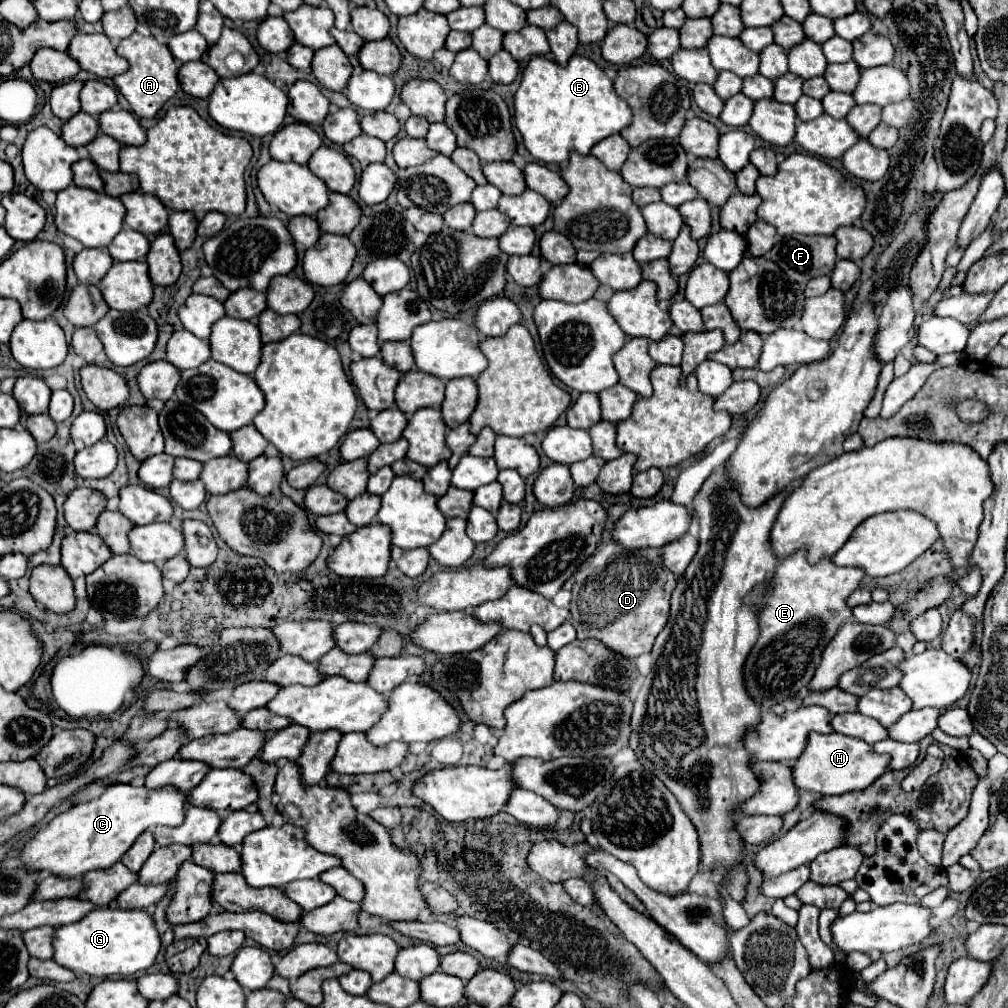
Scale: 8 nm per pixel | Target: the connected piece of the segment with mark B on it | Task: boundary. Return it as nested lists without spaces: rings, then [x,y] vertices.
[[[536,56],[532,58],[522,74],[522,84],[514,96],[516,108],[516,128],[522,132],[524,144],[534,158],[542,158],[542,162],[558,162],[550,158],[560,158],[566,162],[570,152],[576,150],[580,154],[590,154],[592,146],[610,134],[618,134],[632,122],[632,110],[624,98],[616,96],[612,80],[604,74],[604,70],[584,56],[572,56],[568,66],[558,66],[554,60]]]

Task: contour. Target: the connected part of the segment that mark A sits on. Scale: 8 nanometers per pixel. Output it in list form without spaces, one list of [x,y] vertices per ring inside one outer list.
[[[134,32],[130,38],[124,38],[118,44],[118,54],[124,56],[130,62],[128,72],[114,78],[118,90],[124,94],[124,98],[130,102],[132,110],[140,118],[154,118],[158,110],[176,94],[178,90],[178,64],[172,58],[172,52],[168,46],[160,44],[156,38],[146,38],[138,32]]]

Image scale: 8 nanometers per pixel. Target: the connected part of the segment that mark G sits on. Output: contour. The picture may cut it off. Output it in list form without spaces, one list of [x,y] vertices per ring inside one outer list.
[[[96,908],[74,924],[60,926],[52,938],[54,960],[74,974],[88,976],[130,976],[154,964],[160,950],[160,936],[154,920],[144,910]]]

